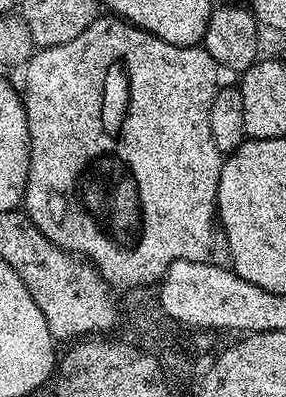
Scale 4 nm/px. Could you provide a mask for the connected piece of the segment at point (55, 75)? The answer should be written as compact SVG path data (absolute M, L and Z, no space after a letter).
M99 16L92 24L88 24L88 28L84 28L84 32L80 32L80 36L76 36L76 40L68 40L68 44L47 46L35 52L26 63L24 73L24 101L30 133L30 167L24 212L32 224L36 224L36 228L40 228L40 232L44 232L52 244L85 258L102 275L103 280L119 291L134 290L137 286L153 287L176 260L207 261L209 244L216 229L218 185L224 161L224 156L212 141L212 127L208 121L212 100L220 89L220 67L212 60L210 53L201 45L168 44L155 34L133 26L121 16Z

